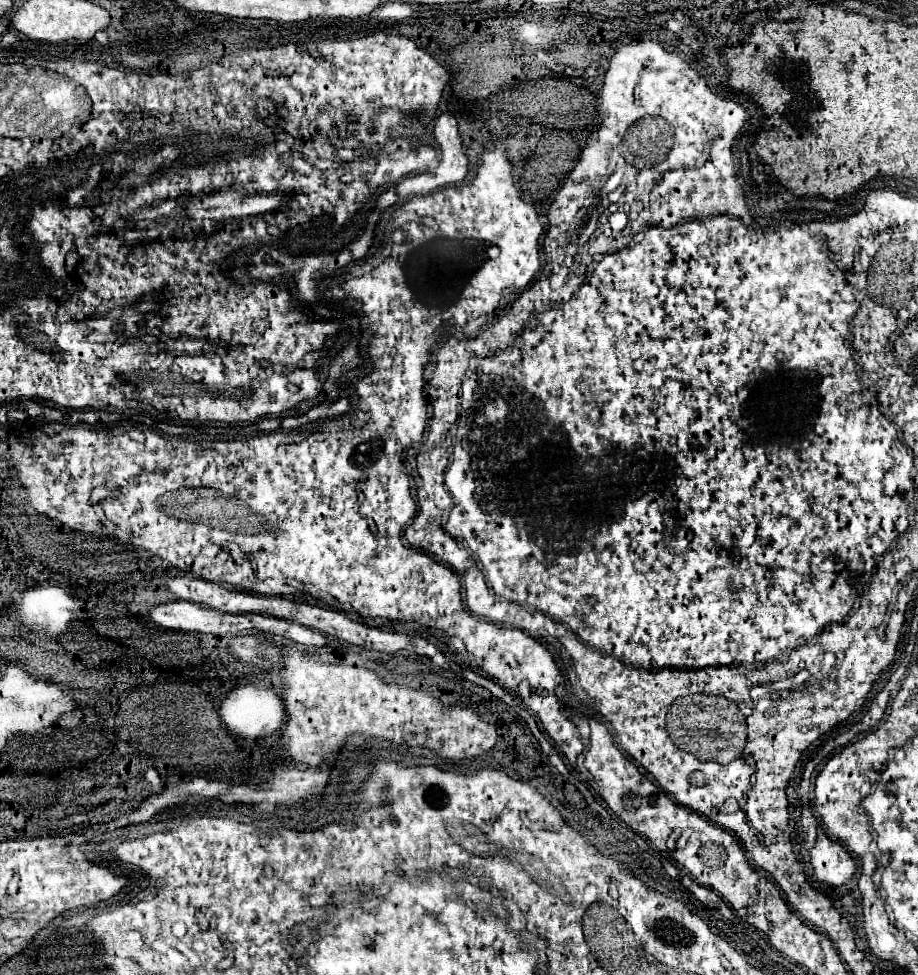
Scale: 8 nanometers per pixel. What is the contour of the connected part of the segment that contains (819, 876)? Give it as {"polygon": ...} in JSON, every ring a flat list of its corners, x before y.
{"polygon":[[818,833,816,843,808,853,810,853,814,879,820,883,842,885,856,871,856,863,852,855,848,855,848,851,840,843,830,841,824,833]]}

